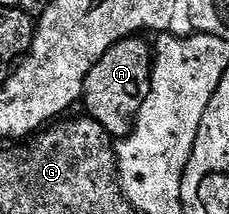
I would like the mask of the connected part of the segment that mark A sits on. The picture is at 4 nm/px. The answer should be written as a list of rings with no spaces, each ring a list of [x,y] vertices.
[[[141,37],[120,39],[87,73],[83,107],[86,107],[88,118],[96,119],[107,134],[124,137],[133,132],[133,122],[137,119],[139,109],[143,109],[143,101],[147,101],[149,92],[149,76],[153,65],[154,52]]]

